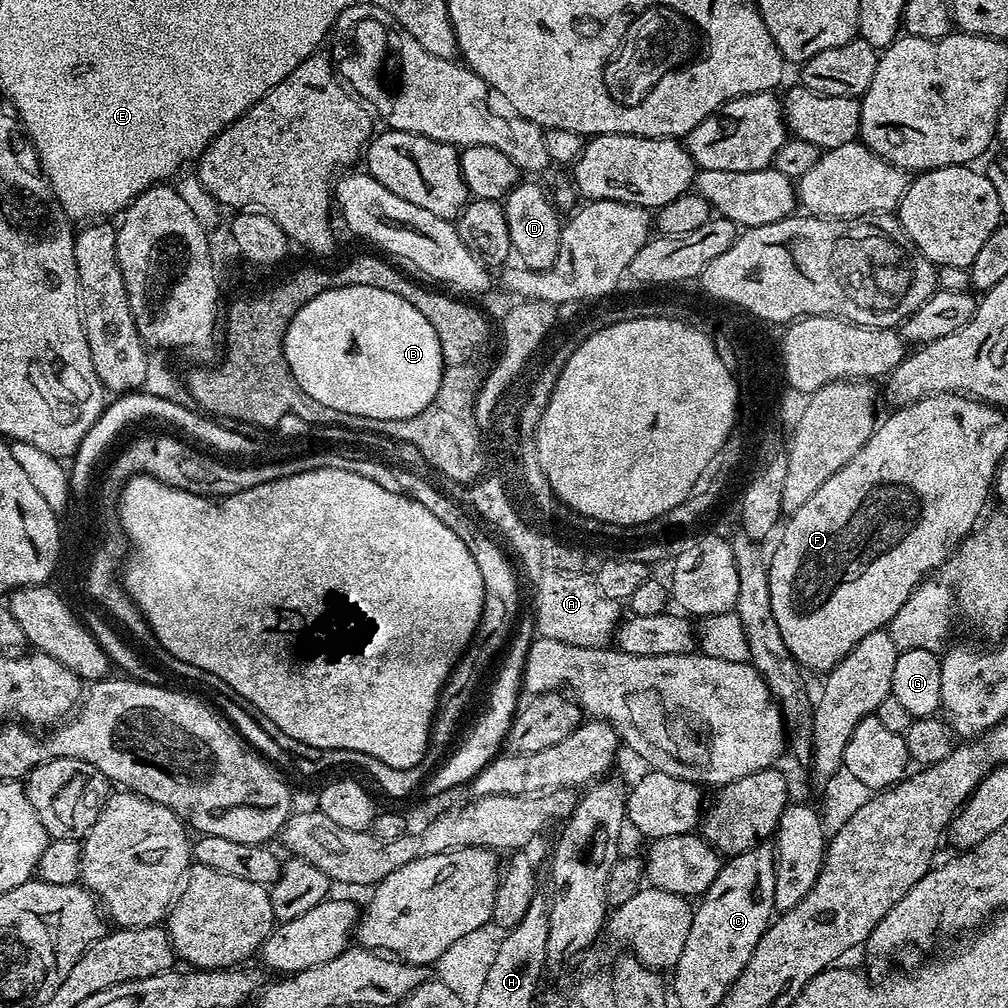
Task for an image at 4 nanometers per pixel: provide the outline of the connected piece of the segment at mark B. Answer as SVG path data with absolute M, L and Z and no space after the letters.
M342 286L332 289L330 296L329 293L323 292L310 298L310 302L306 302L306 306L302 306L302 310L298 310L298 314L294 316L290 326L284 332L284 357L290 366L292 377L302 390L306 390L306 393L310 394L310 397L322 402L322 406L330 406L330 410L365 416L368 421L401 420L426 410L426 406L430 406L430 402L434 402L434 398L438 394L438 386L442 382L446 367L442 358L442 346L438 342L438 334L434 334L434 326L430 326L430 322L426 322L422 310L410 306L410 302L406 302L406 298L398 298L398 294L390 294L390 290L378 290L378 286Z

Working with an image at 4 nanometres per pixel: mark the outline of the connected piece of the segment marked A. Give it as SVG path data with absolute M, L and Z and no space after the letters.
M544 571L538 576L536 584L536 630L540 636L554 638L554 642L566 642L570 646L587 648L607 648L613 643L616 629L622 619L621 605L606 598L596 589L595 583L584 574Z

